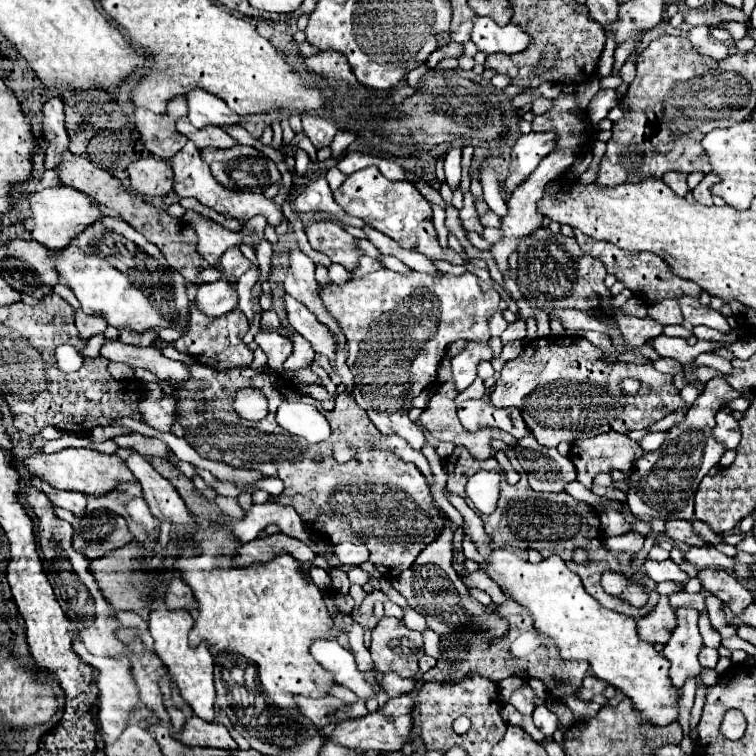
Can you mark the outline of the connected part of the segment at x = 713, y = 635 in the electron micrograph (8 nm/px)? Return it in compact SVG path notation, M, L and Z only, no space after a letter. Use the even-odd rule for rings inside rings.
M702 615L700 621L698 621L698 627L700 627L700 633L702 633L702 639L704 639L704 645L708 647L720 647L720 633L710 625L710 619L708 615Z

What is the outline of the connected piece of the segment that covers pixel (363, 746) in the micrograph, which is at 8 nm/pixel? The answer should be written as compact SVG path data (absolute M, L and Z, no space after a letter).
M400 695L400 697L392 697L388 699L386 705L378 707L374 713L368 713L360 719L348 719L344 723L338 723L332 731L332 735L324 735L324 741L332 741L336 745L342 745L346 749L360 749L360 751L382 751L382 753L390 753L390 751L400 751L404 741L410 741L410 725L412 725L412 717L410 711L414 707L414 699L410 695Z

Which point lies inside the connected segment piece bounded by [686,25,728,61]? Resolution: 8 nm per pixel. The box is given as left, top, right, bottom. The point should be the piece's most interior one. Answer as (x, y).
(699, 36)

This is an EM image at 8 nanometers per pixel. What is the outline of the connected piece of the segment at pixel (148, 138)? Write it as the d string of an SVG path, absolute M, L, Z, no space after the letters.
M186 97L170 99L164 115L156 115L148 109L136 109L134 121L144 147L160 159L170 159L176 151L180 151L188 139L176 131L174 123L186 113Z

